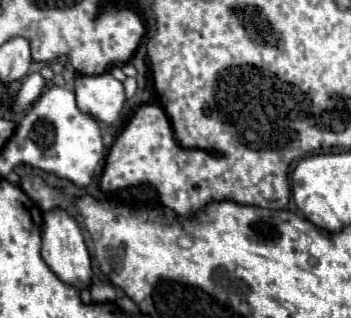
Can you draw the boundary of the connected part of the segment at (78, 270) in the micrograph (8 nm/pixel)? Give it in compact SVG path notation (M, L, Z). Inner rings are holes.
M52 210L44 214L44 228L42 228L42 258L50 266L50 270L68 286L76 286L78 290L90 288L92 282L92 260L86 248L84 236L76 220L64 210Z

